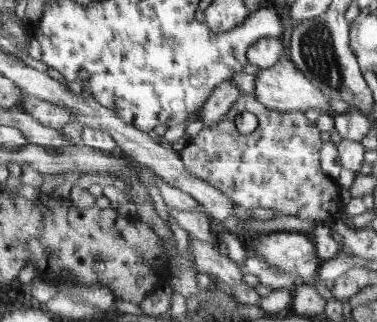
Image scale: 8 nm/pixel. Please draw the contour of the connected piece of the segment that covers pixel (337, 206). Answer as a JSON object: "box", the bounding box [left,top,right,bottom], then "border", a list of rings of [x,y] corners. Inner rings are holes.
{"box":[180,94,345,225],"border":[[[245,94],[243,98],[240,98],[231,109],[231,112],[224,117],[224,119],[217,124],[211,126],[204,126],[196,137],[188,140],[187,146],[180,151],[181,158],[183,159],[184,165],[192,172],[193,175],[209,182],[209,184],[215,186],[219,192],[227,194],[229,198],[236,202],[236,210],[234,210],[234,217],[241,220],[247,220],[247,218],[254,218],[254,212],[262,208],[275,209],[278,214],[293,215],[297,218],[308,218],[314,221],[314,224],[318,222],[328,222],[333,225],[337,219],[341,218],[343,214],[345,202],[341,197],[341,188],[337,184],[337,180],[329,175],[322,169],[322,146],[323,140],[321,140],[322,129],[318,127],[316,121],[311,122],[303,112],[281,112],[275,109],[267,108],[255,95]],[[239,108],[245,108],[245,112],[253,112],[259,116],[259,128],[255,132],[251,132],[248,135],[243,135],[237,132],[235,128],[235,116],[239,114]]]}

